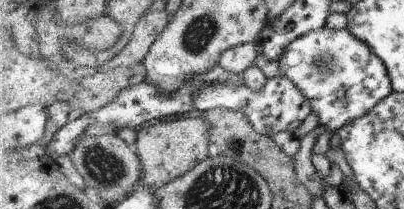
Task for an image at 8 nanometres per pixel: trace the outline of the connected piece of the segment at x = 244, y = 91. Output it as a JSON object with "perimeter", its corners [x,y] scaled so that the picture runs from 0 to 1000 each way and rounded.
{"perimeter":[[[696,349],[658,378],[656,411],[646,431],[621,431],[611,407],[577,421],[552,392],[512,411],[483,450],[483,498],[502,541],[535,517],[601,531],[636,627],[646,627],[646,641],[666,641],[666,651],[673,636],[703,627],[728,636],[772,531],[755,459],[745,450],[745,431]]]}

